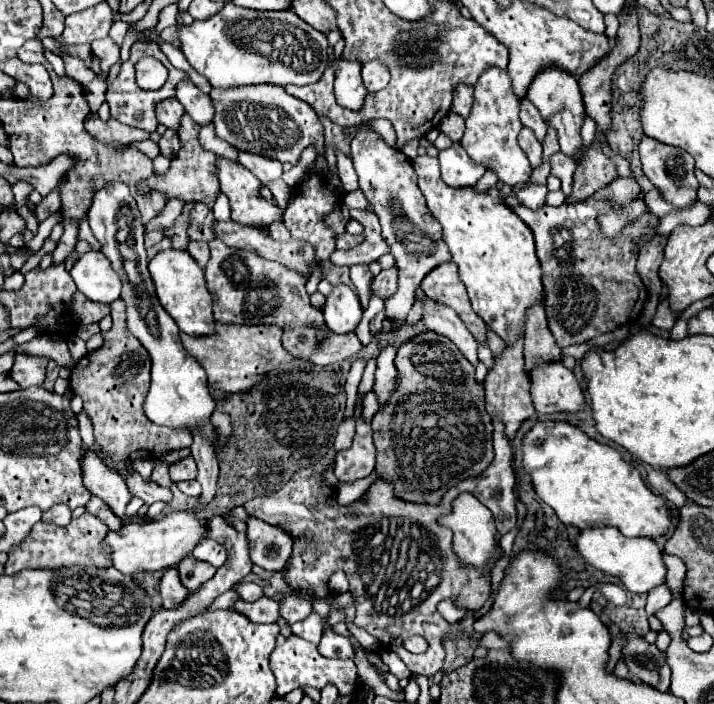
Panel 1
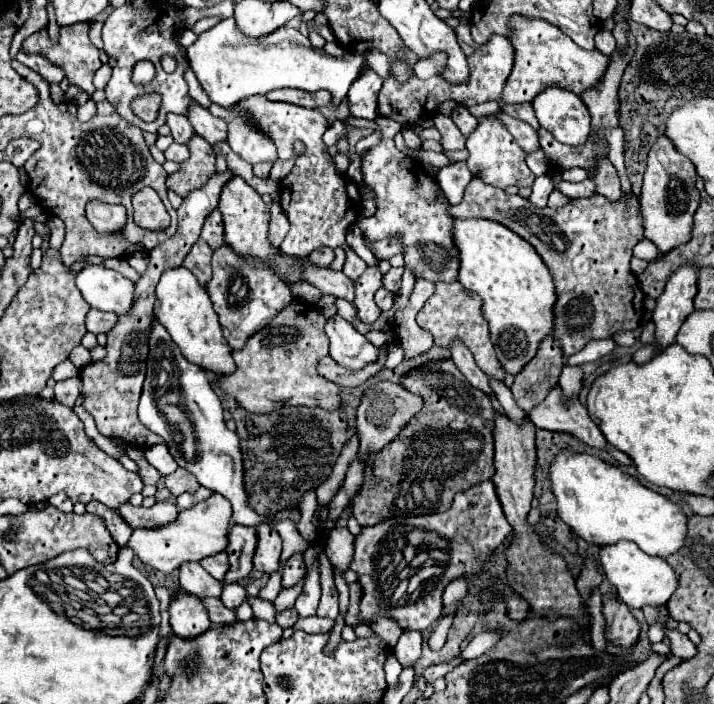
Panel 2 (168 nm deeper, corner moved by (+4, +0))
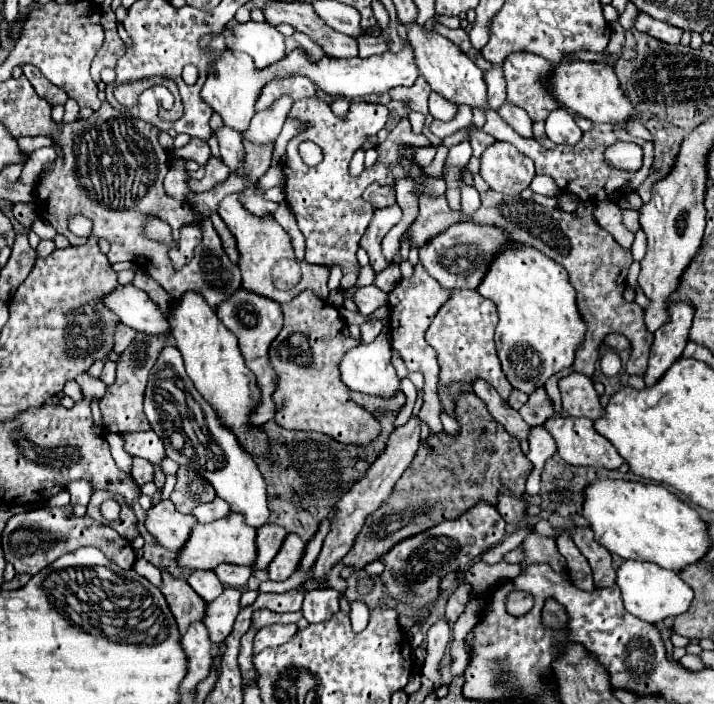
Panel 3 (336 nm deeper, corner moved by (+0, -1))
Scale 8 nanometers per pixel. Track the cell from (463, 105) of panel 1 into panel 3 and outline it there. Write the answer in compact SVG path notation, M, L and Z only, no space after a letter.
M476 131L476 133L472 135L472 139L470 139L472 155L474 155L474 157L480 157L480 155L482 155L482 151L484 151L488 145L492 145L492 141L494 141L494 137L486 135L484 131Z

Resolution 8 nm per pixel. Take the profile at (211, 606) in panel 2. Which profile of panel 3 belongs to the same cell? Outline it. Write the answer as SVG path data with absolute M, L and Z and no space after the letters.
M162 571L160 591L168 601L182 635L188 631L190 623L202 619L202 609L206 609L206 601L202 601L184 579L176 579L168 571Z

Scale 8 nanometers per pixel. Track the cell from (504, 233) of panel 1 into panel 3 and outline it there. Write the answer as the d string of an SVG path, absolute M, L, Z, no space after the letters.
M524 243L512 245L512 247L506 247L502 253L498 253L482 285L478 287L478 293L482 293L482 297L486 299L492 299L498 307L500 321L496 327L496 349L502 361L502 371L506 373L514 389L530 395L536 389L544 387L552 375L564 371L574 363L574 355L586 337L586 323L578 313L576 291L570 285L568 273L562 265L558 265L556 261L548 259L546 255L542 255L540 251L534 251Z

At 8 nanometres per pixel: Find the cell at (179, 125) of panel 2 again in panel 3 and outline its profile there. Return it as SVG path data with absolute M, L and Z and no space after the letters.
M190 141L186 147L176 149L176 159L186 159L186 161L196 161L200 167L206 165L206 161L212 157L212 151L206 141Z

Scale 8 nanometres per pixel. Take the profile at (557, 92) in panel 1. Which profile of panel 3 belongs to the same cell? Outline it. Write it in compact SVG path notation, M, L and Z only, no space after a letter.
M556 109L556 113L550 113L546 119L546 135L558 145L576 145L582 139L582 131L566 109Z

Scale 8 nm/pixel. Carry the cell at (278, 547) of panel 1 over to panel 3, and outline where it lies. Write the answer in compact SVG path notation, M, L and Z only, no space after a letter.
M298 535L286 537L286 545L282 545L278 557L274 557L274 561L268 567L270 579L272 581L286 581L298 569L304 549L306 549L306 543Z

